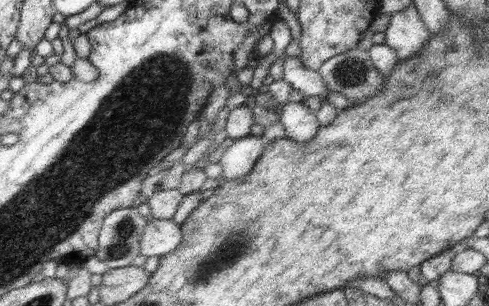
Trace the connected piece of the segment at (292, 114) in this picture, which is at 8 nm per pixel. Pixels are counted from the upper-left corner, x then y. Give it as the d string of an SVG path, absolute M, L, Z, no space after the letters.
M302 102L283 104L280 110L281 125L285 128L286 137L297 143L311 141L320 130L315 111Z

